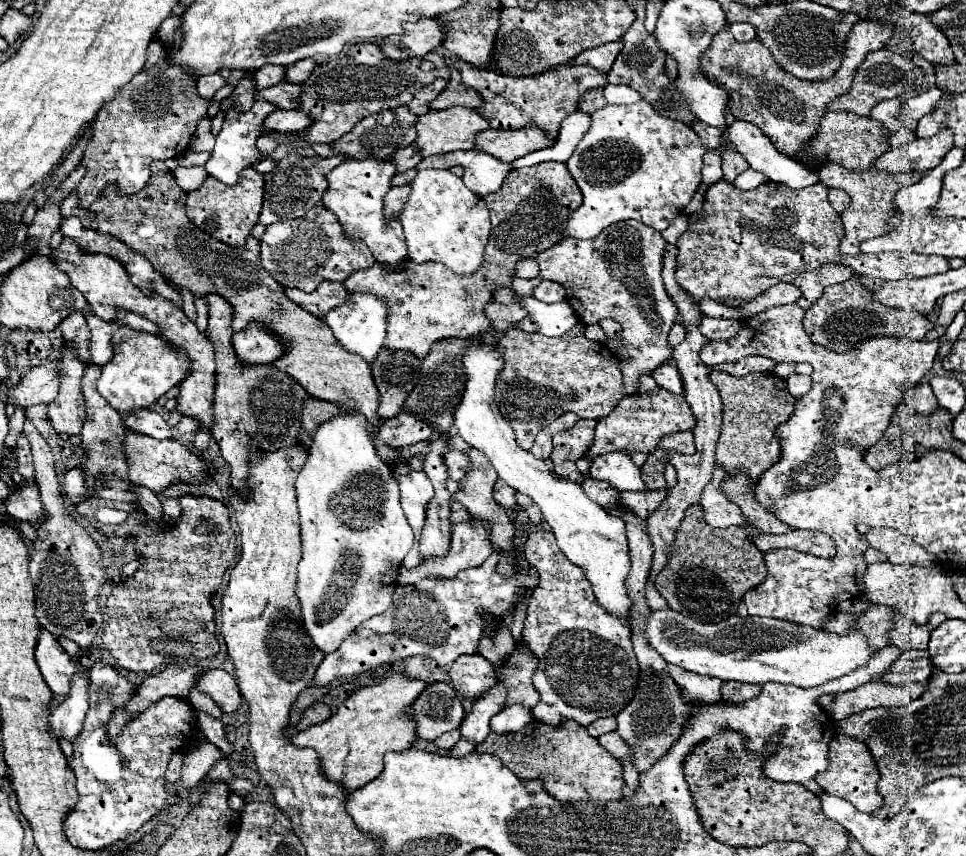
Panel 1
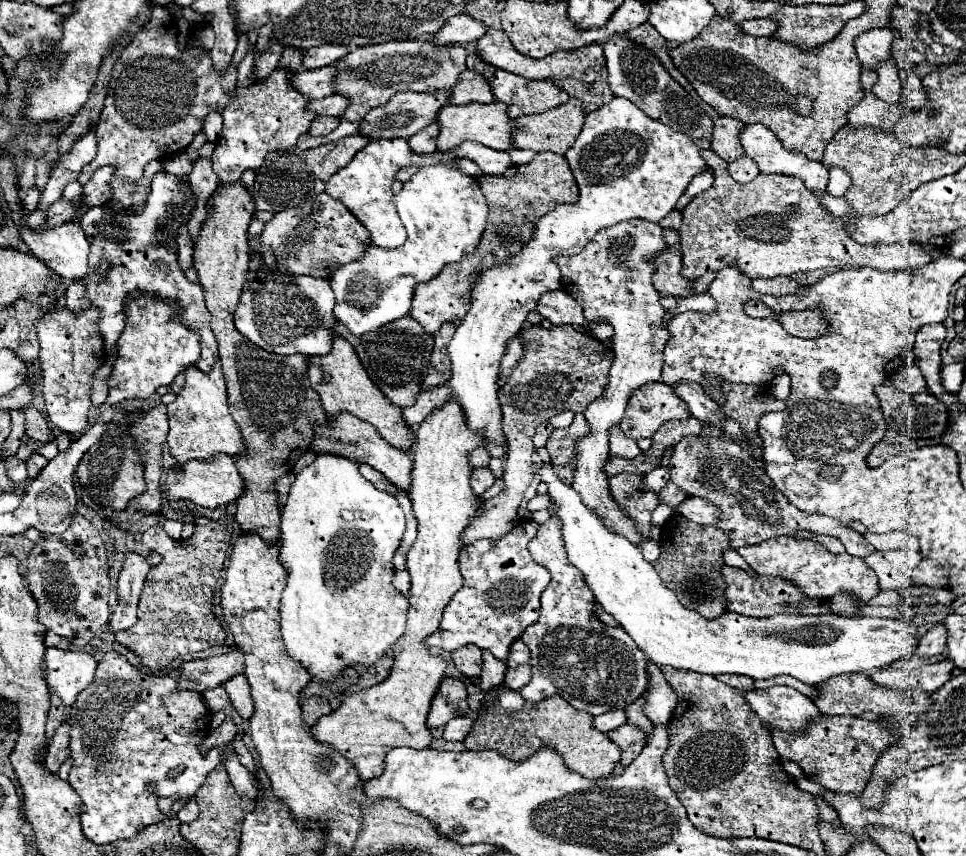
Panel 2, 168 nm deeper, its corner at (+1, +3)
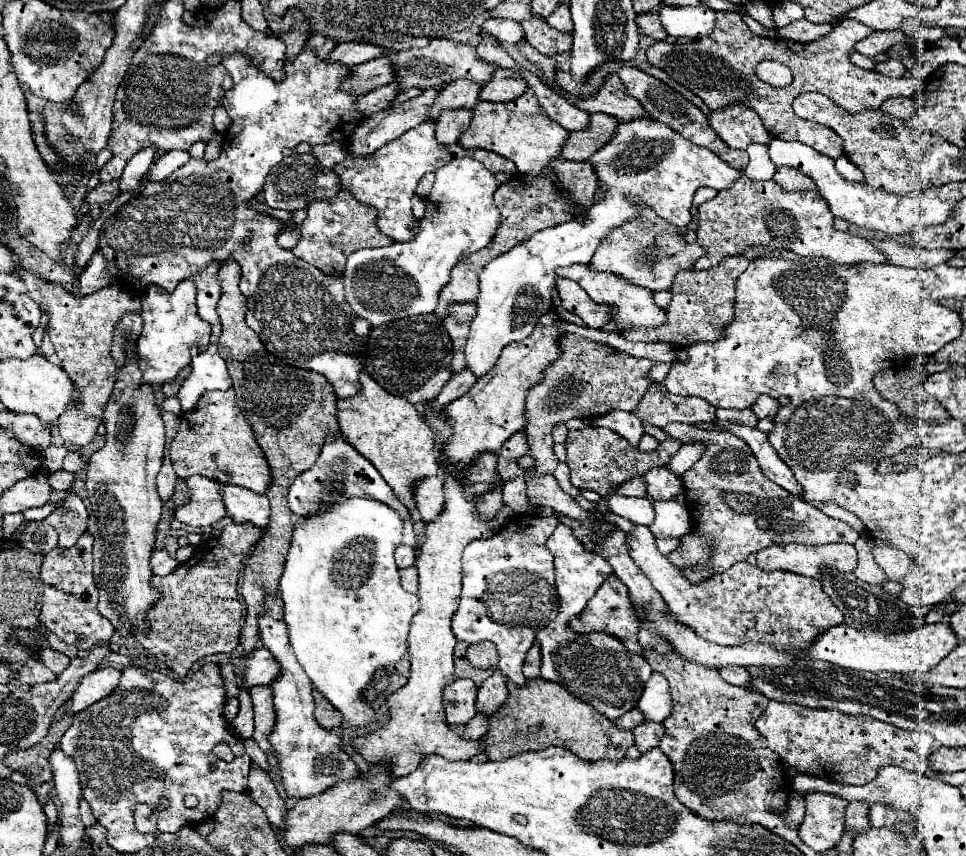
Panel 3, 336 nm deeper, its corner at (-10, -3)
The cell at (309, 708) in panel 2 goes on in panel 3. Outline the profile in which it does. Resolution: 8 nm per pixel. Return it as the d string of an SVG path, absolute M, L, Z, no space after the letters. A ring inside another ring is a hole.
M314 690L314 702L316 702L314 718L322 728L332 730L342 724L342 716L338 716L338 710L334 710L334 706L330 706L330 702L326 702L326 698L318 690Z

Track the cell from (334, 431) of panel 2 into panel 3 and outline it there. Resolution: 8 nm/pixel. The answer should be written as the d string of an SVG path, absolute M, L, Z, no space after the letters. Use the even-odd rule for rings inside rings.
M442 474L418 482L418 486L414 488L414 496L416 496L416 504L420 510L422 522L434 522L444 510Z

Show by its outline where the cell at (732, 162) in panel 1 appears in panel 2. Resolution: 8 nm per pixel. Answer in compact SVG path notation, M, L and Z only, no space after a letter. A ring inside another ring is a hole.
M715 118L713 120L713 140L711 140L711 150L721 156L725 162L735 162L741 158L743 146L739 144L739 128L743 128L743 122L735 118Z

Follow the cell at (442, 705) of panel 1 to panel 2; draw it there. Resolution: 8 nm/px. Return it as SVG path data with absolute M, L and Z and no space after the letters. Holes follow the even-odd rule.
M443 678L443 682L439 684L439 688L431 700L427 726L439 728L457 716L469 716L469 714L471 712L467 706L465 684L457 678Z

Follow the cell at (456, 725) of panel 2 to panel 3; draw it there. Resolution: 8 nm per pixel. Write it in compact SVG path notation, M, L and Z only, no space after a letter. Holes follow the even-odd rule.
M476 714L468 724L466 724L466 730L464 730L464 738L470 738L470 740L480 740L488 730L488 718L482 716L482 714Z

